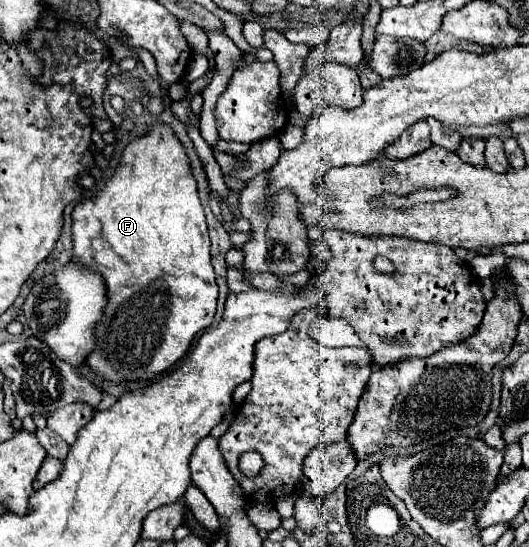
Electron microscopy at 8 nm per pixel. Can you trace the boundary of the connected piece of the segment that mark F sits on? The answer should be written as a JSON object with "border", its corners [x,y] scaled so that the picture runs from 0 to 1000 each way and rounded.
{"border":[[[291,232],[276,250],[250,258],[231,283],[231,294],[223,302],[223,309],[216,313],[216,324],[197,338],[197,346],[181,349],[178,360],[147,371],[136,386],[136,437],[140,437],[140,481],[185,499],[197,517],[200,517],[200,565],[189,580],[189,587],[181,590],[178,601],[178,616],[181,616],[181,634],[170,642],[170,649],[163,653],[163,667],[170,671],[170,678],[200,697],[212,697],[219,704],[227,700],[242,700],[242,697],[287,697],[295,686],[318,678],[336,656],[344,656],[344,649],[359,638],[363,620],[389,598],[401,594],[401,583],[408,576],[408,547],[412,547],[412,521],[408,521],[408,503],[401,495],[397,484],[397,437],[393,437],[393,419],[389,419],[389,404],[386,404],[386,382],[378,375],[374,364],[374,346],[371,346],[371,331],[359,320],[359,305],[355,305],[355,291],[352,291],[352,276],[340,265],[340,258],[325,247],[321,232]]]}

